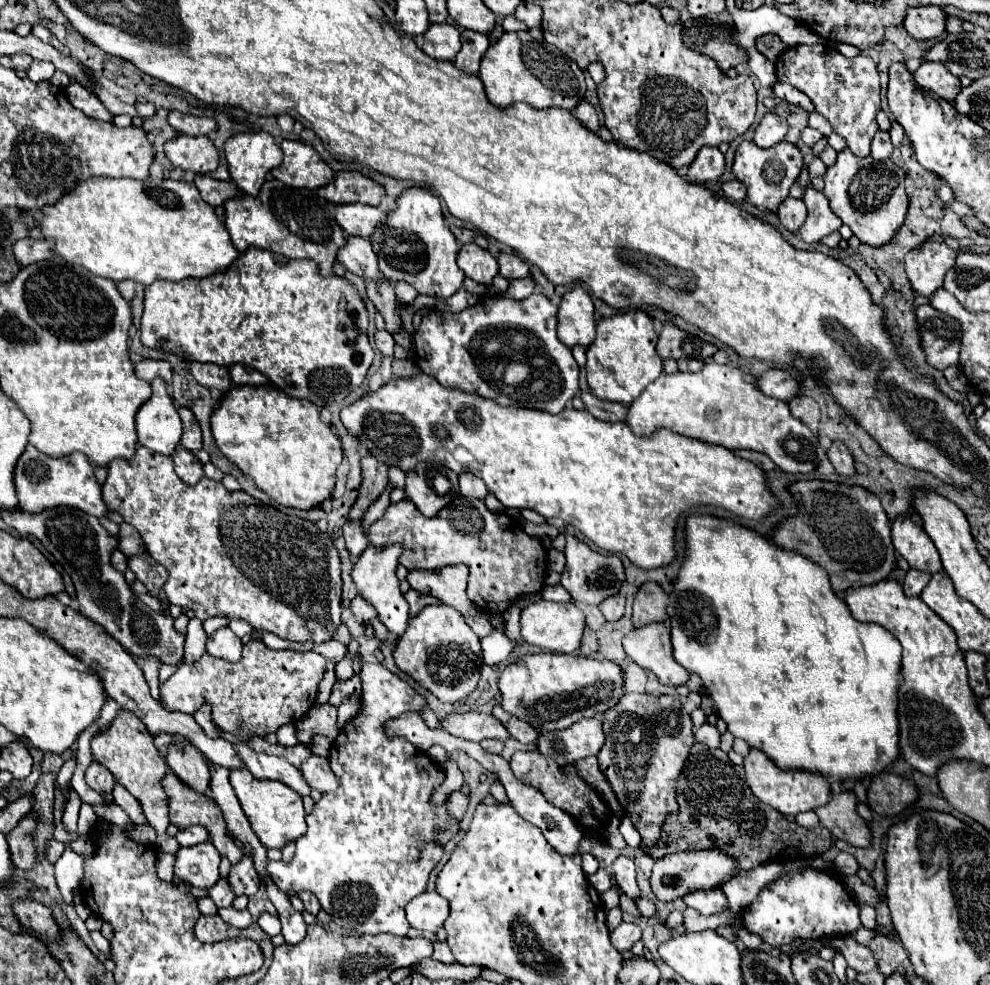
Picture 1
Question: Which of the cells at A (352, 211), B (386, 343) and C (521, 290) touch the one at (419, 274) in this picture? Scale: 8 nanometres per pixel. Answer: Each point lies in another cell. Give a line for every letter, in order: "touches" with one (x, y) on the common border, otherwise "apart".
A: touches (378, 225)
B: apart
C: apart

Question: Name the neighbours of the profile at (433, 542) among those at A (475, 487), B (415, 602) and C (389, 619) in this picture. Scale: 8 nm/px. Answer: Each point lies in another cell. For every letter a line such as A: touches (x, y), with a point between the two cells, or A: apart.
A: touches (473, 497)
B: apart
C: touches (388, 545)

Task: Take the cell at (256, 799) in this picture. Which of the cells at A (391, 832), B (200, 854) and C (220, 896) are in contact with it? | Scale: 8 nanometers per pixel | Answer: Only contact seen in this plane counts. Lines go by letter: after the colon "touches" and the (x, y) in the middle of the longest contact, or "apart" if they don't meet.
A: touches (306, 829)
B: apart
C: apart

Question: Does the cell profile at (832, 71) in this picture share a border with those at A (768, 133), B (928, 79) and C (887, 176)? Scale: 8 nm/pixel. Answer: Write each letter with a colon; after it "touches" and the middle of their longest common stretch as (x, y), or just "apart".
A: apart
B: apart
C: touches (855, 154)

